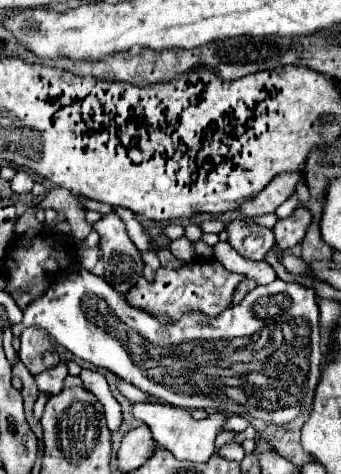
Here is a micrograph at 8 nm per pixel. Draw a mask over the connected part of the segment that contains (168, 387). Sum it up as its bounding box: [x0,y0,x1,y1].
[22,269,322,425]

